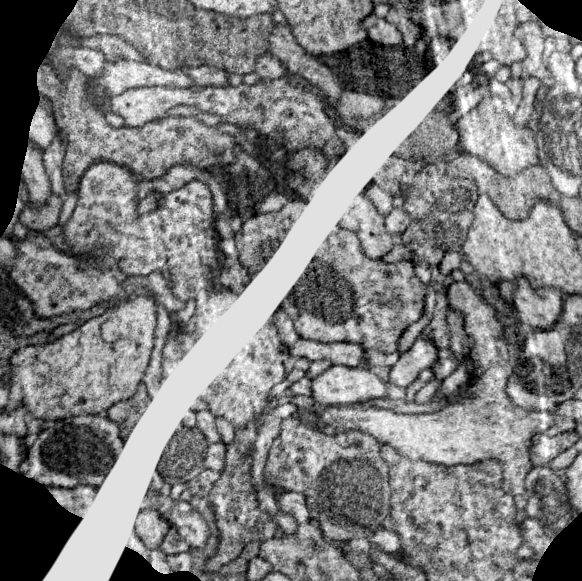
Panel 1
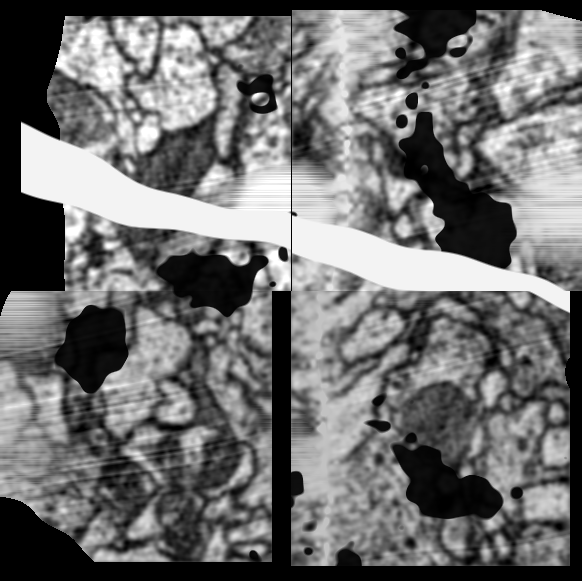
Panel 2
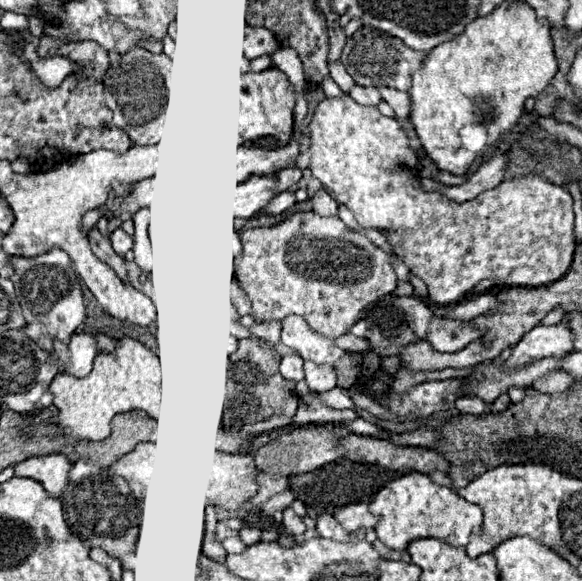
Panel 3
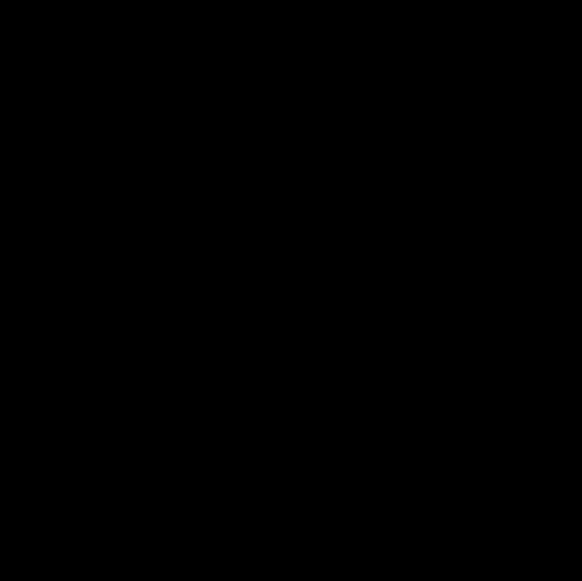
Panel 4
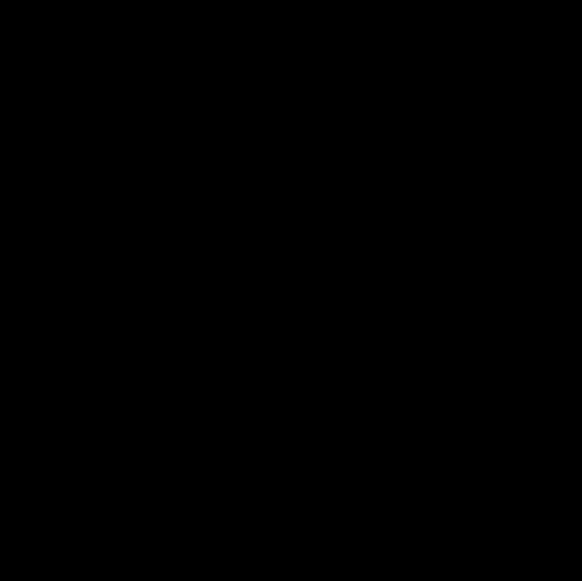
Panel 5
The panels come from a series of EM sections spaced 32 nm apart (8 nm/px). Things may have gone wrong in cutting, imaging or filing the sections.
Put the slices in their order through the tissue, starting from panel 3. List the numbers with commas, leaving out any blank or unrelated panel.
3, 1, 2

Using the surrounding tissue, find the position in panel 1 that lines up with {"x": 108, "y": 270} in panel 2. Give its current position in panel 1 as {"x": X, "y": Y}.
{"x": 482, "y": 94}

